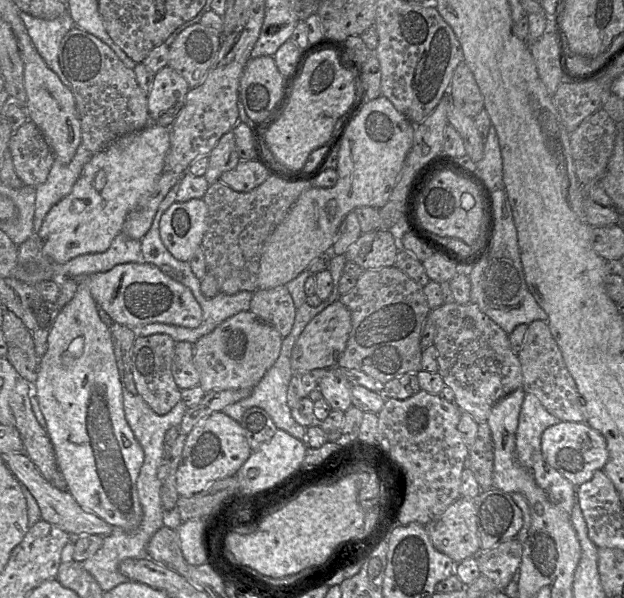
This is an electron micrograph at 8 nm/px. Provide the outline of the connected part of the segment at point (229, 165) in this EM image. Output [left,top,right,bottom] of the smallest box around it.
[205,130,240,185]

